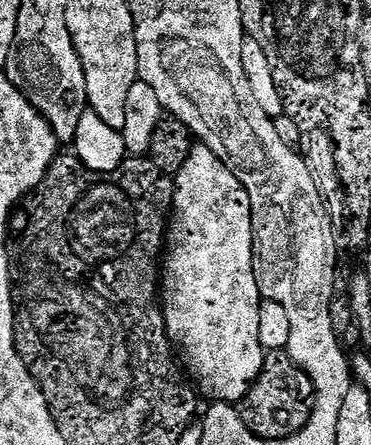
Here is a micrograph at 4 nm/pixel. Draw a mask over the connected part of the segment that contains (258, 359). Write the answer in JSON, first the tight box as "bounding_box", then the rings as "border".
{"bounding_box":[162,152,266,404],"border":[[[203,152],[204,154],[197,153],[195,155],[194,161],[187,167],[186,175],[188,174],[188,183],[185,184],[183,187],[182,185],[179,187],[178,190],[178,214],[180,210],[180,219],[175,219],[174,222],[174,229],[171,231],[170,238],[172,241],[172,238],[174,241],[176,241],[176,246],[169,245],[166,250],[166,269],[163,271],[162,274],[162,294],[163,297],[166,299],[167,305],[168,302],[172,307],[167,307],[166,310],[166,322],[167,325],[170,327],[171,333],[175,335],[175,337],[178,339],[178,346],[179,349],[182,351],[184,349],[184,354],[186,357],[188,357],[188,362],[190,365],[192,365],[192,370],[194,373],[197,374],[198,377],[200,377],[200,382],[198,381],[198,386],[201,391],[204,390],[206,393],[209,394],[210,397],[212,397],[212,400],[215,400],[216,402],[227,402],[229,404],[240,404],[247,399],[248,393],[252,391],[252,387],[256,385],[257,380],[260,379],[260,373],[264,370],[266,365],[266,357],[264,358],[264,352],[266,353],[266,342],[265,339],[262,337],[262,327],[265,325],[265,316],[262,313],[262,301],[260,302],[260,292],[262,293],[262,282],[261,279],[258,277],[258,270],[256,267],[252,264],[252,226],[248,226],[248,198],[244,198],[244,190],[240,190],[240,186],[236,186],[236,178],[232,178],[232,169],[233,167],[229,165],[227,161],[223,157],[217,156],[215,153],[212,152]]]}

